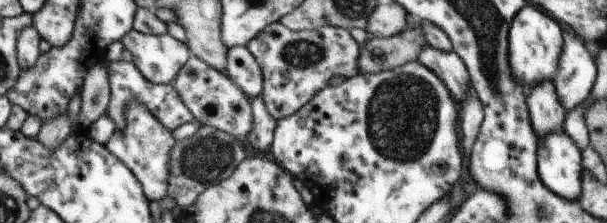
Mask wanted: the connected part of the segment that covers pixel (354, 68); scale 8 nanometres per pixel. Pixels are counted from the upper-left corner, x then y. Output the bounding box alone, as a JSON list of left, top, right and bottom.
[246,22,360,119]

